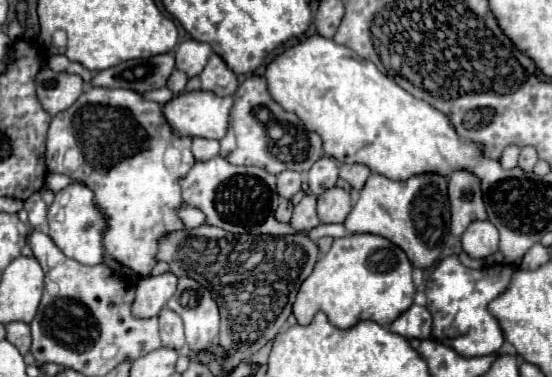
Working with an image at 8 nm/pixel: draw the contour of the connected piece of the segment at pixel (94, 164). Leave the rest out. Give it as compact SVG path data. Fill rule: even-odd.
M88 88L76 100L76 104L52 118L46 134L48 170L68 174L72 180L80 180L92 188L96 204L100 204L100 208L108 212L108 220L112 220L112 228L108 228L108 236L104 236L106 254L132 268L142 278L150 276L150 270L156 264L156 244L160 236L184 228L176 212L184 204L178 180L188 174L194 162L196 160L190 152L190 138L180 138L172 132L162 116L162 104L148 102L140 94L122 88ZM70 148L76 148L82 158L76 162L76 170L68 168L66 164L66 152Z

